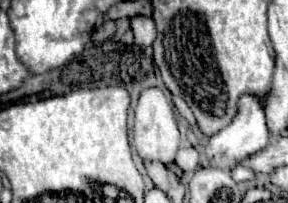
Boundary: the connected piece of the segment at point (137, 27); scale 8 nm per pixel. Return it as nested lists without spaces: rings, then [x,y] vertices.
[[[135,16],[131,20],[131,30],[135,32],[135,44],[139,44],[139,46],[151,46],[157,36],[153,20],[143,18],[143,16]]]

